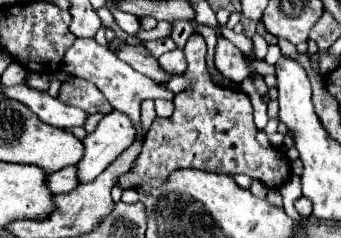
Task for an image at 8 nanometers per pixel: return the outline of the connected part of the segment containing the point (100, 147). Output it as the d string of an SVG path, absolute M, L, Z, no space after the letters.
M117 110L105 114L95 132L83 140L85 156L77 164L79 182L95 180L125 148L135 142L135 136L137 130L129 116Z

